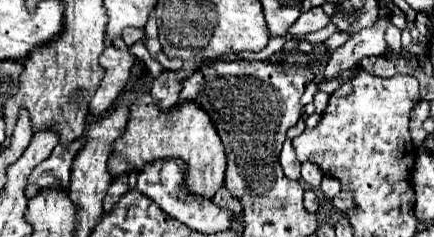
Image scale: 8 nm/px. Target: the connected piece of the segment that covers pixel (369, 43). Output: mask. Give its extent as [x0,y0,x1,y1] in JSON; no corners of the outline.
[324,17,390,81]

